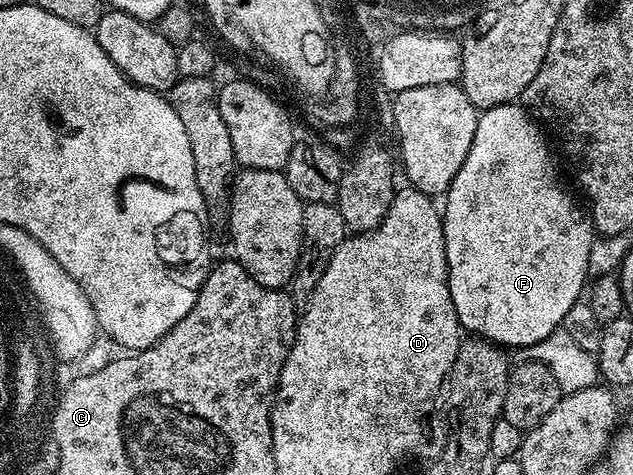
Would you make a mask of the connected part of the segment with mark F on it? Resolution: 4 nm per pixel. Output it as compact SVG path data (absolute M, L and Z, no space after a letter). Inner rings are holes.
M514 102L486 108L477 117L477 129L471 150L448 192L443 197L443 223L445 225L445 257L449 267L449 289L451 302L455 306L455 314L459 318L462 329L474 337L490 340L492 344L514 350L521 347L531 347L533 343L547 338L552 332L561 328L563 318L577 300L582 299L587 288L587 254L591 254L591 246L595 239L595 229L592 219L573 201L573 196L561 185L561 176L553 169L553 156L536 128L534 117L520 103Z

